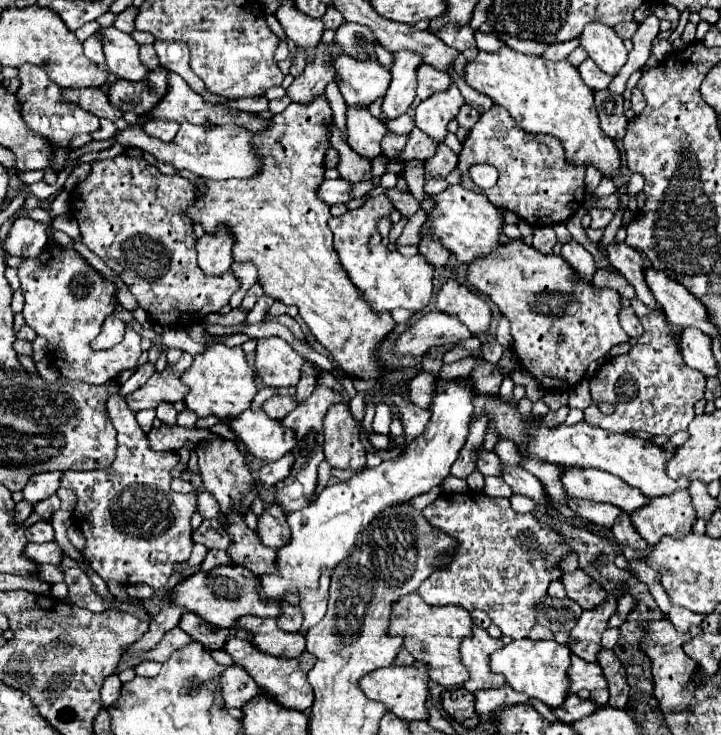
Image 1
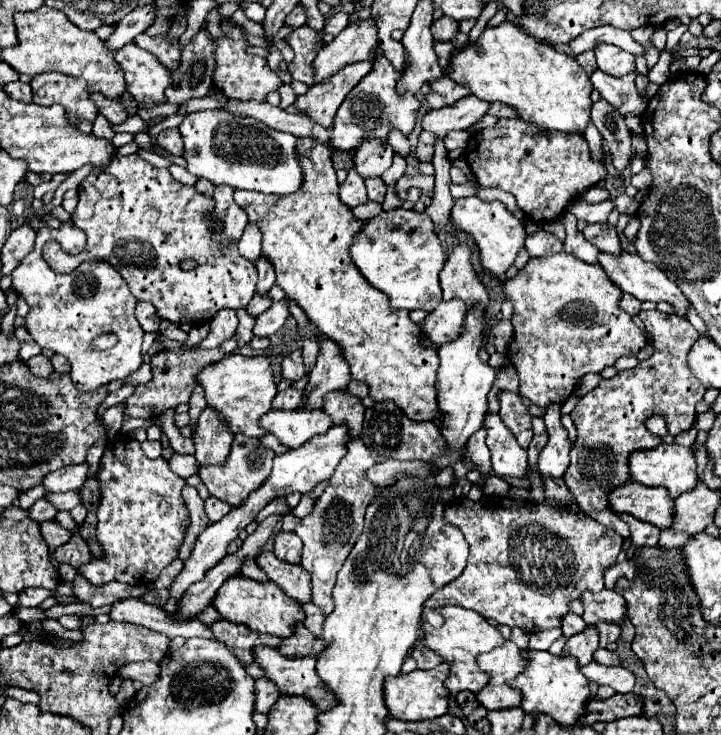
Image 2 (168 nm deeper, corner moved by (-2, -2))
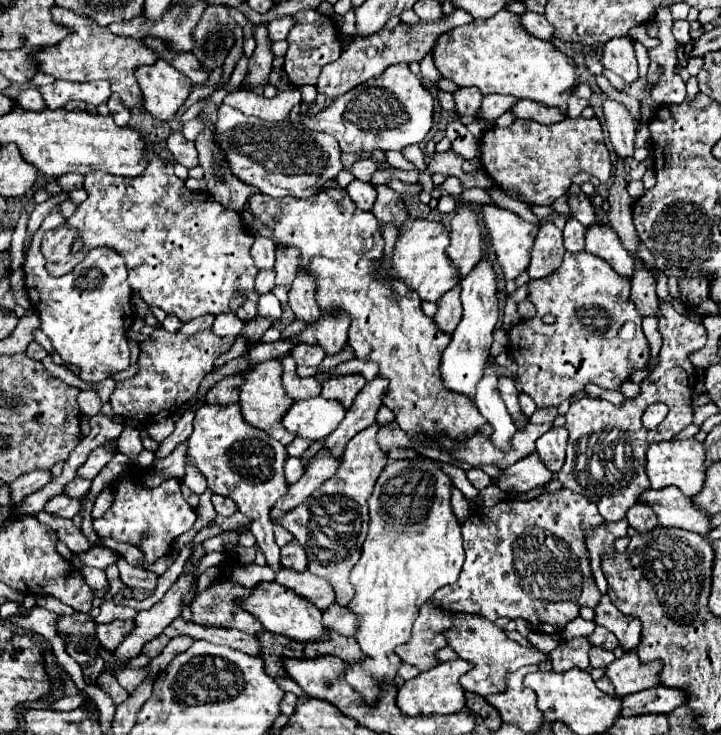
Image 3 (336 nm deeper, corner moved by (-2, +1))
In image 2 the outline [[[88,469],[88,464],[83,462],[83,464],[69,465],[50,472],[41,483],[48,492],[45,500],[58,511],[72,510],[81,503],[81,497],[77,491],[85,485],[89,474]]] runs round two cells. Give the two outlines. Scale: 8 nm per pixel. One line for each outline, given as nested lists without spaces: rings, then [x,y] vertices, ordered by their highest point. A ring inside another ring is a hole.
[[[83,464],[69,465],[60,468],[55,472],[50,472],[43,478],[41,485],[48,493],[65,493],[82,489],[87,481],[89,466]]]
[[[77,491],[48,493],[45,497],[45,500],[47,500],[47,502],[50,503],[51,506],[54,506],[58,511],[70,511],[76,507],[77,504],[81,503],[80,494],[77,493]]]

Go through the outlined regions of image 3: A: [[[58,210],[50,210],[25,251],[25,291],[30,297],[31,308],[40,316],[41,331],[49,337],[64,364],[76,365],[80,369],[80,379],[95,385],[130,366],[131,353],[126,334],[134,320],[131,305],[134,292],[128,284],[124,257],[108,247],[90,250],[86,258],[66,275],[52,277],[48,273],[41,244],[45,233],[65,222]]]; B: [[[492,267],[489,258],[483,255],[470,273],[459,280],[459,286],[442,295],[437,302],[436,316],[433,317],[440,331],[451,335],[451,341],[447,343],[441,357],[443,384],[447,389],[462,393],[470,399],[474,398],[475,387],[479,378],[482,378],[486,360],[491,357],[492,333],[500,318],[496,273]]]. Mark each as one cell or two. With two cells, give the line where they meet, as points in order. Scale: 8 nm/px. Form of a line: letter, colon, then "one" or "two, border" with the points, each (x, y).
A: one
B: two, border (460, 286), (462, 313), (451, 334)

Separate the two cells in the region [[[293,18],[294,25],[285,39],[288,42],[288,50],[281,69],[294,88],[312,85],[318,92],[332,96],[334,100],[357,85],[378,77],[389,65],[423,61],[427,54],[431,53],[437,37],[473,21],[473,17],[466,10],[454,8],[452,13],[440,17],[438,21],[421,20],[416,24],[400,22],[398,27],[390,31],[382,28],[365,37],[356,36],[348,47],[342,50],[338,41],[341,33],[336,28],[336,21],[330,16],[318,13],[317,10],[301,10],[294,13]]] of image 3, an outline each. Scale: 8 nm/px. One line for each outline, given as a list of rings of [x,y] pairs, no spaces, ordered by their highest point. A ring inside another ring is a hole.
[[[454,8],[452,13],[440,17],[438,21],[421,20],[416,24],[400,22],[398,27],[390,31],[382,28],[365,37],[356,36],[336,61],[323,67],[318,77],[316,89],[324,95],[332,96],[335,100],[357,85],[361,85],[373,77],[378,77],[389,65],[423,61],[427,54],[431,53],[437,37],[455,29],[455,27],[466,26],[471,21],[473,21],[473,17],[470,13],[464,9]]]
[[[317,10],[297,11],[293,18],[294,25],[288,33],[288,38],[285,39],[288,42],[288,50],[284,55],[284,66],[281,69],[294,88],[303,85],[317,87],[323,67],[336,61],[343,51],[338,41],[341,33],[336,28],[336,21],[333,18],[318,13]]]

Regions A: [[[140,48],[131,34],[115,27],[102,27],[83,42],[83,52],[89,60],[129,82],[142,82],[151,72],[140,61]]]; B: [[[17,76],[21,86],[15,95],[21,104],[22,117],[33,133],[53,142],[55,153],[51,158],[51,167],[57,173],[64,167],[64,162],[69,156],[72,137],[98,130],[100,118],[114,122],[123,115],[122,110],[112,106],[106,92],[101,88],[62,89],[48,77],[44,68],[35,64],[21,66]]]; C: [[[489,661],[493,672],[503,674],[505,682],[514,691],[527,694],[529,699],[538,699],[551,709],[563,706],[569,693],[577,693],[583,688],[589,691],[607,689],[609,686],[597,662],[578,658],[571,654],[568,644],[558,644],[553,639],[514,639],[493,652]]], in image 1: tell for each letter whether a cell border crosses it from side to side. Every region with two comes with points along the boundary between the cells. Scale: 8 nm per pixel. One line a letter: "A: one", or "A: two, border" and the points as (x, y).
A: two, border (96, 33), (100, 35), (102, 42), (105, 66)
B: two, border (63, 89), (62, 95), (64, 97), (83, 109), (91, 111), (99, 118)
C: two, border (571, 654), (570, 663), (566, 671), (569, 692)

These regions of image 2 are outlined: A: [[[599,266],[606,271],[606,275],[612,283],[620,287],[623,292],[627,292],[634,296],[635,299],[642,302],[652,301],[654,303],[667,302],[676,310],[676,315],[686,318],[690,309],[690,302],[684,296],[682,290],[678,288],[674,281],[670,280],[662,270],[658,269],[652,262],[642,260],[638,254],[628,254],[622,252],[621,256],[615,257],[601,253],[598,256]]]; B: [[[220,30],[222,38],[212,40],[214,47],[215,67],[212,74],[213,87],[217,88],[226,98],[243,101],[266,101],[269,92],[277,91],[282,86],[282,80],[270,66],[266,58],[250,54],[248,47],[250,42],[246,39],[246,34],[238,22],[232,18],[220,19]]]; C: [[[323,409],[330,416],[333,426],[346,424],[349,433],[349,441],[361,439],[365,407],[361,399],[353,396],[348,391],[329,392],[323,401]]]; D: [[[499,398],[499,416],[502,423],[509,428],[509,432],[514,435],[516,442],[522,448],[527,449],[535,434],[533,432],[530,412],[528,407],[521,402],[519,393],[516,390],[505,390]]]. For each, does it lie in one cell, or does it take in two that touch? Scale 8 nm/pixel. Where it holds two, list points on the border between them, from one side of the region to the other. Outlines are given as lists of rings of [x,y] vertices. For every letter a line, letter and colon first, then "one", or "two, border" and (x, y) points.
A: one
B: one
C: one
D: one

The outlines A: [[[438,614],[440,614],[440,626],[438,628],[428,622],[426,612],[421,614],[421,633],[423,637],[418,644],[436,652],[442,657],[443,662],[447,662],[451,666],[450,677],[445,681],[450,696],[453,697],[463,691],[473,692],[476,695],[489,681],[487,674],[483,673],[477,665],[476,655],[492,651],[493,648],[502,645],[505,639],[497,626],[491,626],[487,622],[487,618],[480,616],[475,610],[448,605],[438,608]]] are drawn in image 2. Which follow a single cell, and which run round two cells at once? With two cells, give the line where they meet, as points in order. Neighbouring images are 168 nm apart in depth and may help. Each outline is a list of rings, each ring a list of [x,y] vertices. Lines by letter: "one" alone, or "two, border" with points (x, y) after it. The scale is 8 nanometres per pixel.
A: one

